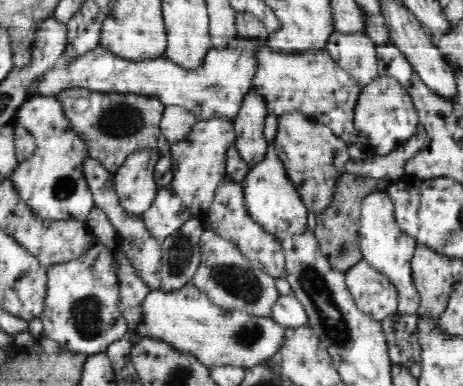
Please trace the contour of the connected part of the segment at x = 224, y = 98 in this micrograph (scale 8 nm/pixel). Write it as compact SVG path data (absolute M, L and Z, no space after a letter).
M246 39L232 47L211 48L195 68L181 66L165 56L139 62L129 61L99 46L69 65L58 63L45 72L37 82L33 82L28 96L53 96L66 87L85 87L99 93L129 93L157 97L165 106L181 106L188 110L197 121L223 120L234 123L245 94L251 92L251 81L257 70L255 46L259 46L256 40Z

